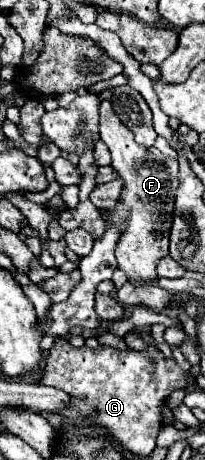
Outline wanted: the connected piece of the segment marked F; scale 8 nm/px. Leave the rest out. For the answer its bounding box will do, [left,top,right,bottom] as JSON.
[99,100,179,284]

